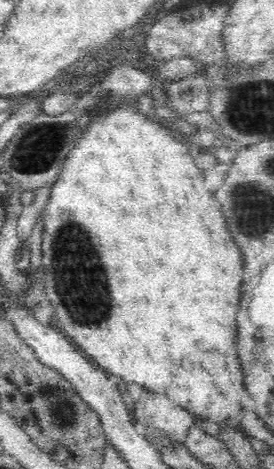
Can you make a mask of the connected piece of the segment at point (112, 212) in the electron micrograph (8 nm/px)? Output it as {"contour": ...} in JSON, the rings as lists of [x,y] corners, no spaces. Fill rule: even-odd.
{"contour":[[[124,99],[112,110],[94,117],[83,130],[79,139],[71,146],[61,162],[58,178],[50,188],[50,196],[43,211],[44,228],[42,230],[43,288],[46,299],[54,307],[54,321],[58,329],[72,337],[98,366],[127,383],[138,383],[158,393],[171,394],[178,405],[190,411],[200,420],[208,420],[224,425],[228,418],[239,420],[239,408],[248,396],[243,390],[243,380],[237,358],[235,358],[235,326],[237,304],[241,293],[243,260],[227,228],[221,204],[214,192],[206,187],[203,171],[194,165],[190,156],[190,146],[184,137],[172,133],[170,127],[153,113],[143,114],[134,103]]]}

